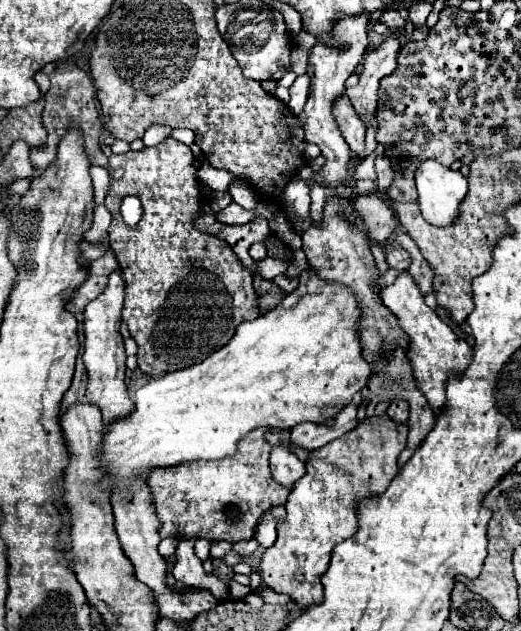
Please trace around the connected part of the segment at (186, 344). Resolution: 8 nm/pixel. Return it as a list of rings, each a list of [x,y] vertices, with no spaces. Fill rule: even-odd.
[[[168,137],[156,147],[110,155],[106,165],[110,173],[110,189],[104,199],[104,205],[112,213],[108,239],[126,283],[122,321],[126,323],[132,339],[138,345],[138,367],[146,375],[162,375],[204,361],[208,355],[212,355],[232,339],[236,327],[242,321],[254,319],[260,313],[258,295],[252,285],[252,273],[240,263],[240,259],[234,255],[232,247],[226,241],[196,227],[200,209],[210,199],[204,195],[194,163],[196,157],[192,155],[190,147]],[[116,169],[124,171],[122,179],[112,177],[112,171]],[[124,195],[136,195],[142,201],[144,213],[134,229],[122,223],[120,201]]]

